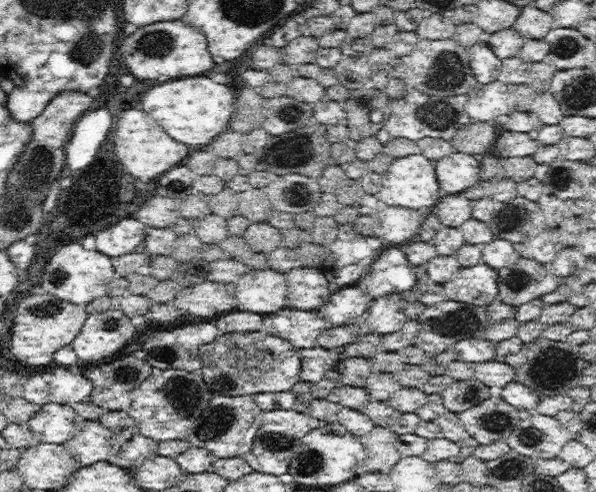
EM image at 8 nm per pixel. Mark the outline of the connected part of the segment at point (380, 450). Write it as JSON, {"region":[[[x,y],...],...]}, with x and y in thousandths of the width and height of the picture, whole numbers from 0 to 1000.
{"region":[[[628,864],[617,882],[602,886],[612,915],[612,933],[607,939],[611,955],[653,963],[674,929],[664,907],[668,890],[669,886],[649,868],[634,864]]]}

